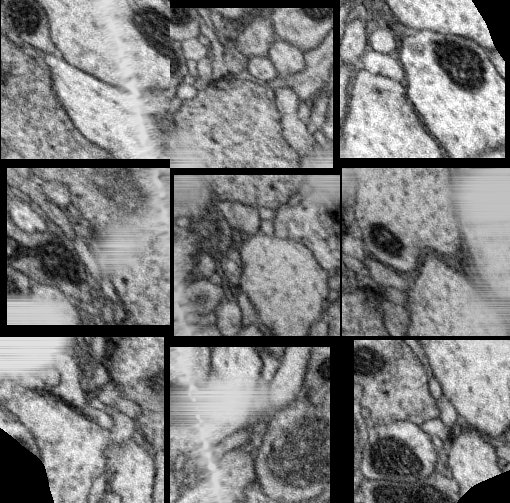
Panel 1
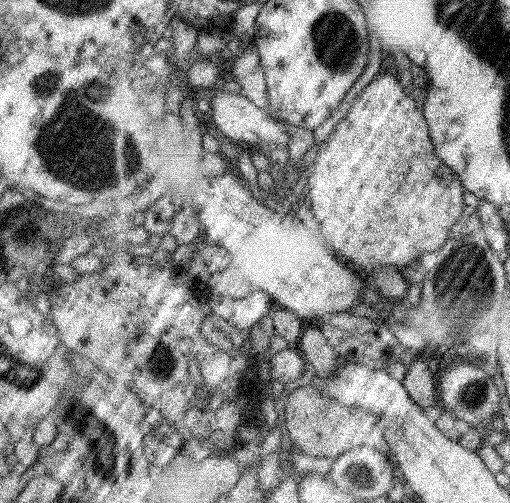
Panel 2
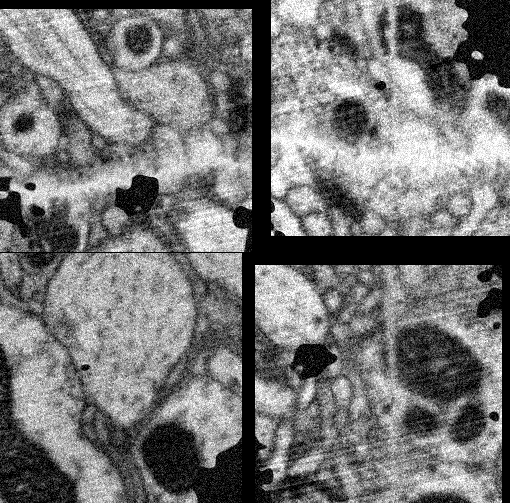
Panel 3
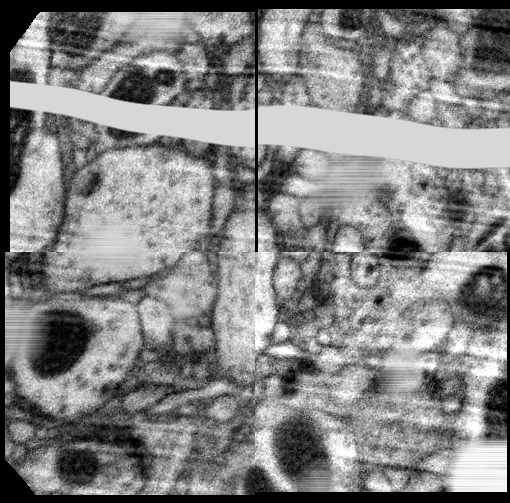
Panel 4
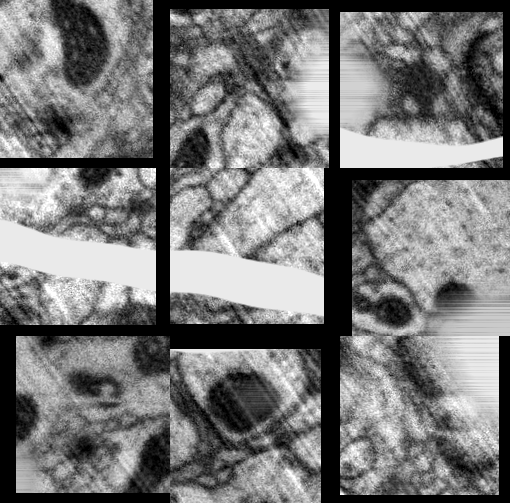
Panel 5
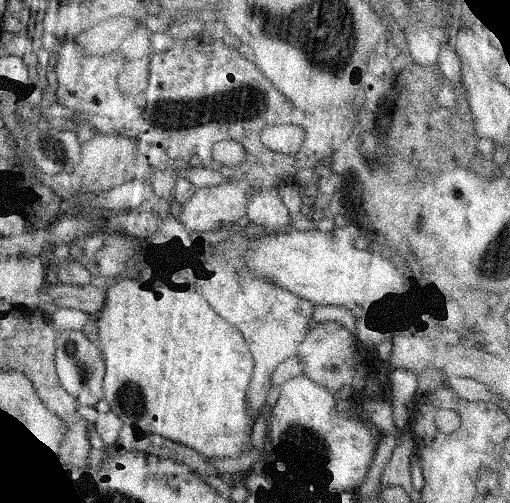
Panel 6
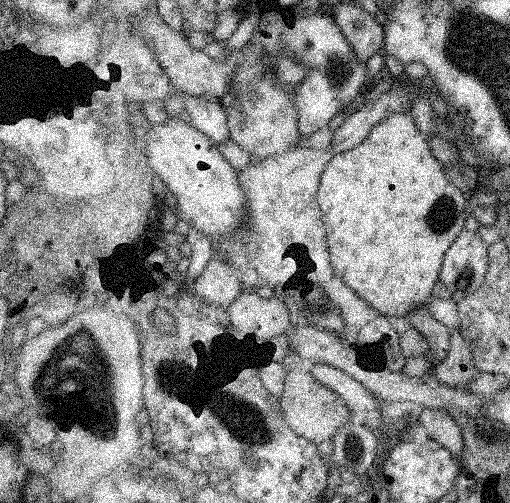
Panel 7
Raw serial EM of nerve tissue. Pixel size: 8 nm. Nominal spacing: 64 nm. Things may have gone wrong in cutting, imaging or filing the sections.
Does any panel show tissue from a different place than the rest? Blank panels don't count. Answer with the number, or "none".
1

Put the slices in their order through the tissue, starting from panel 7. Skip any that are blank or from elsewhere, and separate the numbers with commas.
7, 6, 5, 4, 3, 2

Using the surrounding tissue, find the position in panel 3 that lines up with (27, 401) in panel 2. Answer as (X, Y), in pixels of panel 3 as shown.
(486, 84)

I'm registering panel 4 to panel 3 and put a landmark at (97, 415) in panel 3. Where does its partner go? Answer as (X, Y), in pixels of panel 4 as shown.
(34, 264)

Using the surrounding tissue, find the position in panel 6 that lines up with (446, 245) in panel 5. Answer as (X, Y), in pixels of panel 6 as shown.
(162, 363)

